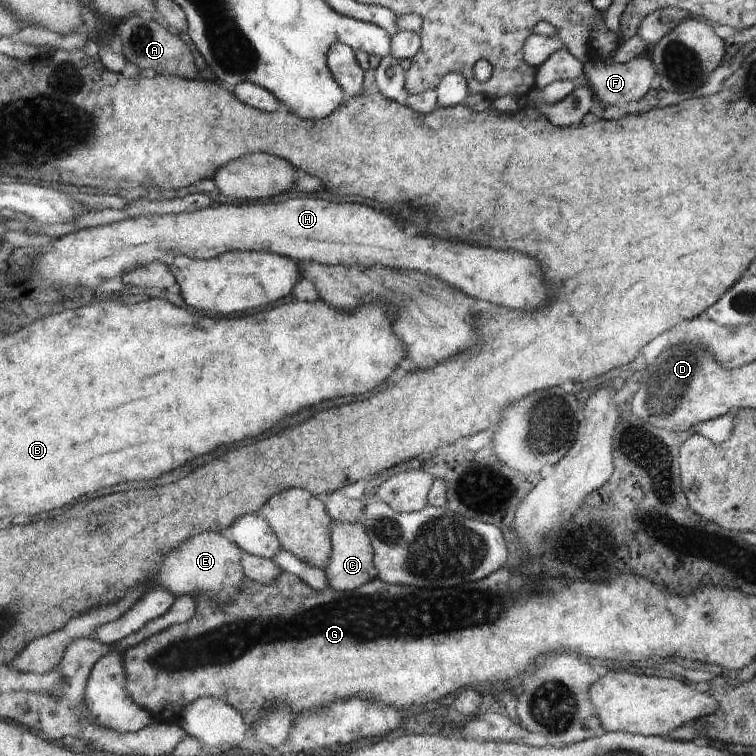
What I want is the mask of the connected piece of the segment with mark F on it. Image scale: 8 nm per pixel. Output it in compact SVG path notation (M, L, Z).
M645 54L641 57L632 58L626 63L613 63L609 60L590 65L590 61L587 61L582 64L582 74L586 77L595 100L601 106L606 107L623 106L631 100L639 100L639 98L645 96L651 86L655 72L649 55Z

